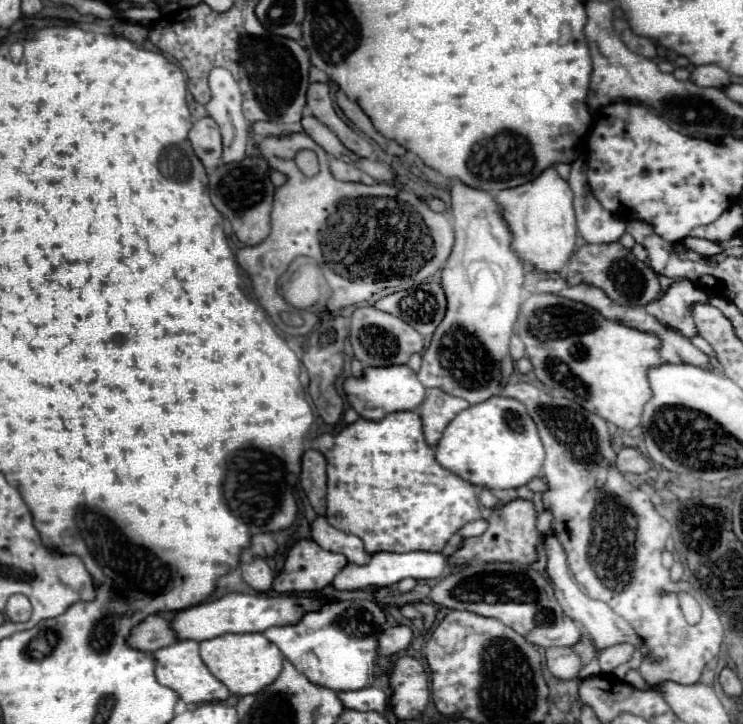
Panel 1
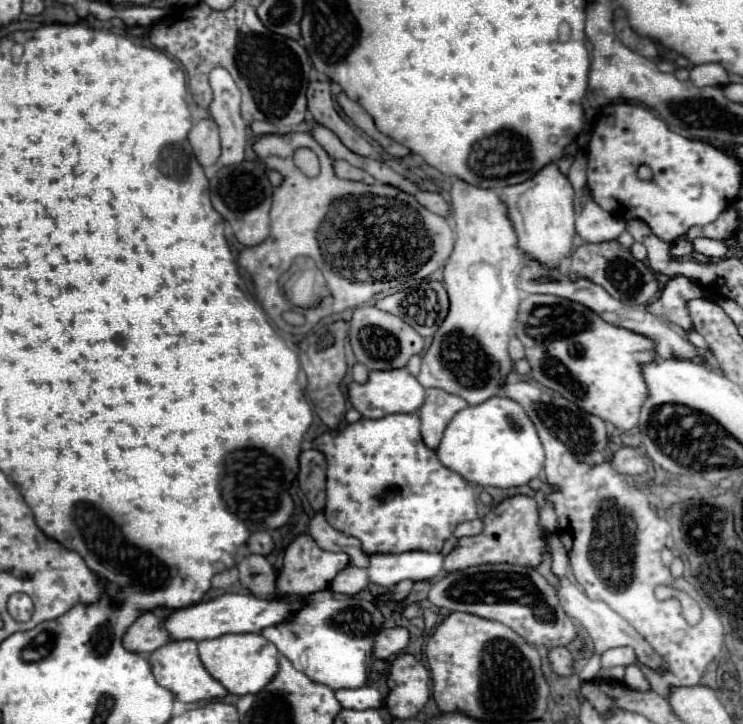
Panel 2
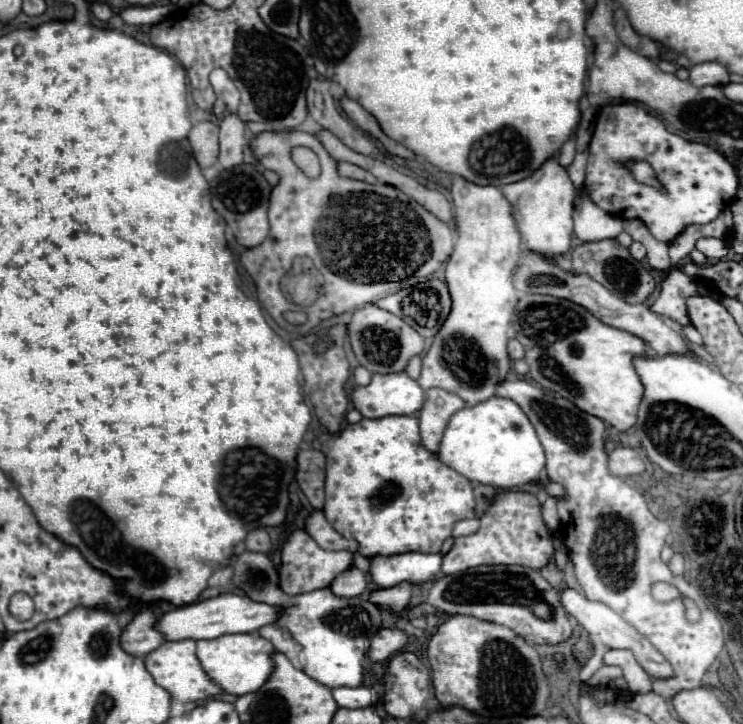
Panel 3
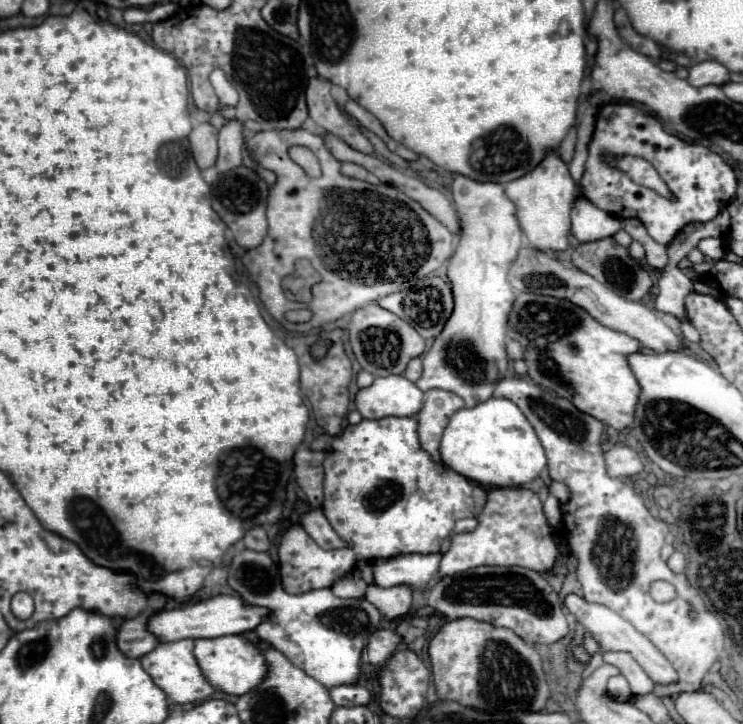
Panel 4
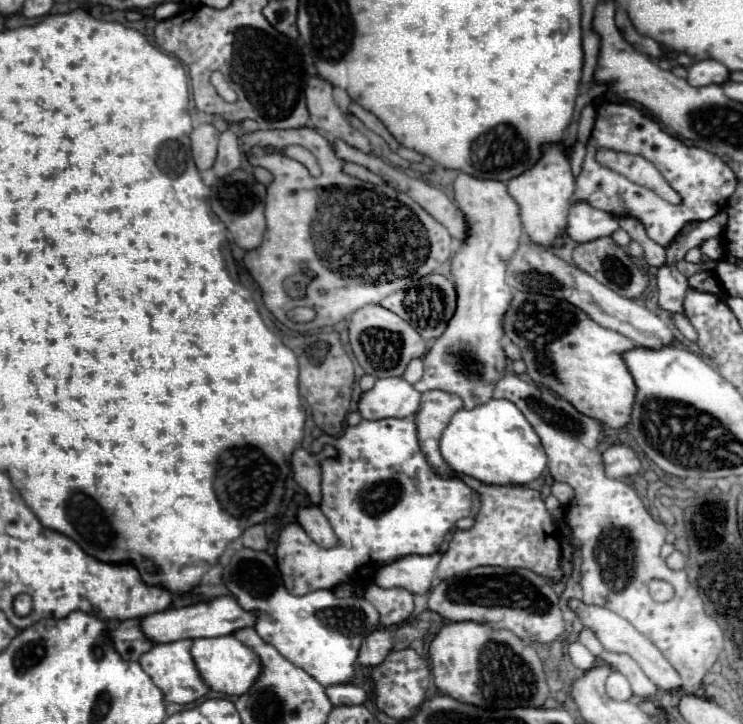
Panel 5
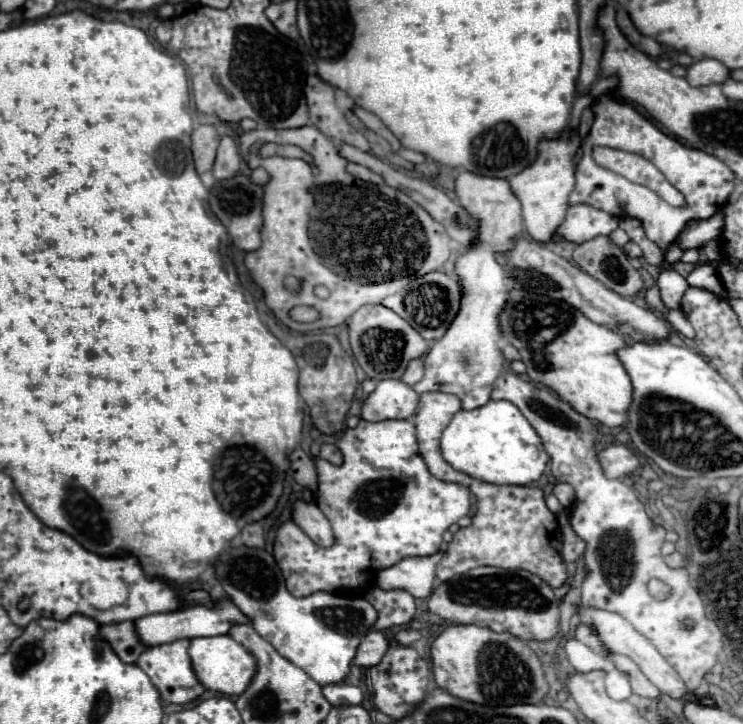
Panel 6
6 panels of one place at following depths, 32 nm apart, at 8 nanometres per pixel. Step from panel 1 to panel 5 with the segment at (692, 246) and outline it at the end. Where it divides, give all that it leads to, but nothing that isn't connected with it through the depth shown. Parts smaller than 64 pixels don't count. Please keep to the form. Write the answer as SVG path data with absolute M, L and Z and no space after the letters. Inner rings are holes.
M710 238L710 240L704 240L700 244L700 250L714 262L722 260L724 258L724 250L722 250L722 242L718 238Z

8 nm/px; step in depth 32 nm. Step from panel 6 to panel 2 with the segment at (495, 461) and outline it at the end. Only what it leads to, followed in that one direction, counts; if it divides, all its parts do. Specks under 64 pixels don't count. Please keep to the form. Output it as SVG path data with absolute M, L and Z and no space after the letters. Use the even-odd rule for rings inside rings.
M500 396L480 404L468 402L468 408L460 410L446 426L436 456L446 468L470 484L492 488L524 486L536 478L544 466L544 448L532 420L518 402Z

